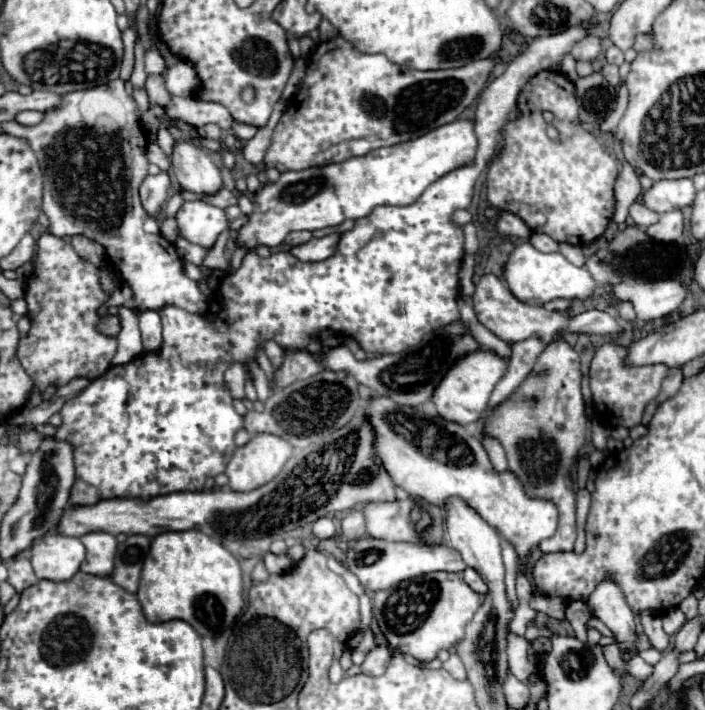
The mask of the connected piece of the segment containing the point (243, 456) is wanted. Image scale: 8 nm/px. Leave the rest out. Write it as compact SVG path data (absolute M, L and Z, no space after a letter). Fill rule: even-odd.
M254 434L248 444L234 450L226 468L232 490L254 490L268 484L292 456L294 446L276 434Z

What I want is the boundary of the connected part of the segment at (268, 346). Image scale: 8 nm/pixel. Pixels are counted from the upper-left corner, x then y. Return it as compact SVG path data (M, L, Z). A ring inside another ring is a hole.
M273 340L266 341L263 347L266 355L271 361L273 368L278 368L283 360L283 349Z

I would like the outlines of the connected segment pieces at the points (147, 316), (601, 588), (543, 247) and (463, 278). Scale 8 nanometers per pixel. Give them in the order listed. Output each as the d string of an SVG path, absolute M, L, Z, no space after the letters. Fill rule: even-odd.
M152 310L138 312L138 318L140 318L144 352L146 354L160 352L160 348L162 348L162 322L160 322L158 312L152 312Z
M606 576L588 596L588 608L616 634L616 644L620 648L636 650L634 646L636 616L628 606L622 588L610 576Z
M532 234L530 236L530 242L540 252L558 252L558 248L560 248L560 244L556 240L552 240L548 234Z
M466 256L464 264L460 268L460 288L462 290L474 290L474 282L472 282L472 274L474 274L474 258Z

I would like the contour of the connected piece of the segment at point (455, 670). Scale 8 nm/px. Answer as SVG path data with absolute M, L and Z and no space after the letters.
M450 654L450 658L442 664L442 668L448 670L456 680L464 680L466 678L466 670L464 670L464 666L462 666L462 662L460 662L460 658L456 654Z

